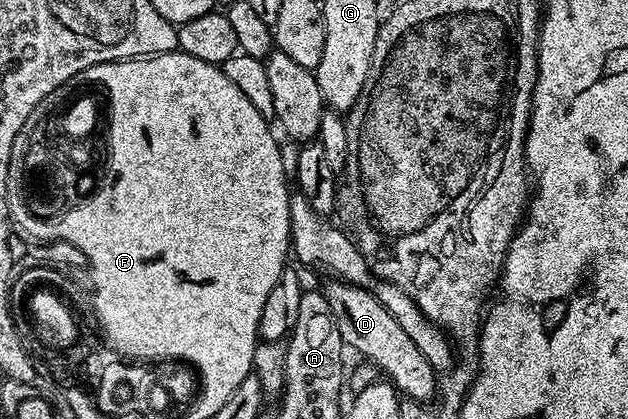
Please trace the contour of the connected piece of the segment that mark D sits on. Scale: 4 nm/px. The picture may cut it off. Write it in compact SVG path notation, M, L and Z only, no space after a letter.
M331 279L322 285L324 298L330 303L330 311L334 323L338 323L338 331L342 335L345 346L349 350L357 349L364 357L369 357L383 376L409 401L428 403L438 393L438 370L414 347L410 335L402 331L402 326L382 303L372 290L363 285L354 285L351 281Z

